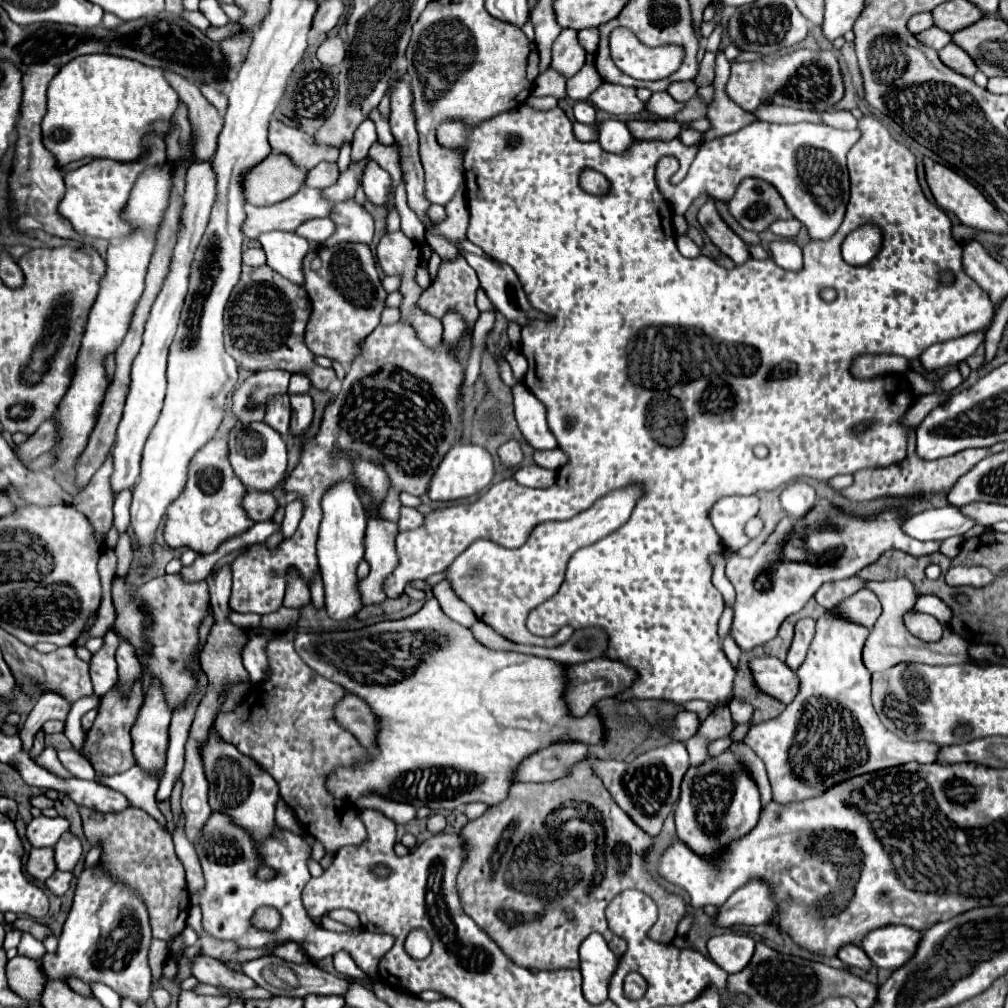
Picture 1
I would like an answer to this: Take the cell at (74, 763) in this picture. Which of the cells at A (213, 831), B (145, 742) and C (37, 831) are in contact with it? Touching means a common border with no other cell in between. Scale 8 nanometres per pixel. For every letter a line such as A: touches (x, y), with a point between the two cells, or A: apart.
A: apart
B: apart
C: apart

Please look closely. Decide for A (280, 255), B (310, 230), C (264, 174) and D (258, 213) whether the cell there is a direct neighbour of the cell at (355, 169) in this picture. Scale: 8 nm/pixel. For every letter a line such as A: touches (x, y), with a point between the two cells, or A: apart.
A: apart
B: apart
C: apart
D: touches (328, 198)

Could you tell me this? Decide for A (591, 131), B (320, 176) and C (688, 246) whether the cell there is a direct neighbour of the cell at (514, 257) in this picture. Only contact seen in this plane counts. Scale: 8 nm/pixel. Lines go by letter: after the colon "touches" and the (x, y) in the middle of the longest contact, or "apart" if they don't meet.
A: touches (577, 138)
B: apart
C: touches (681, 253)

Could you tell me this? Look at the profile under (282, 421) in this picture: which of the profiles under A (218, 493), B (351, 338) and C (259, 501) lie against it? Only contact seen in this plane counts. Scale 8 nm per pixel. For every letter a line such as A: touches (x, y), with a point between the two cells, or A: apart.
A: apart
B: apart
C: apart

